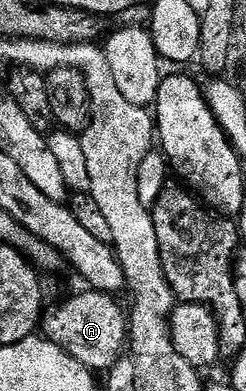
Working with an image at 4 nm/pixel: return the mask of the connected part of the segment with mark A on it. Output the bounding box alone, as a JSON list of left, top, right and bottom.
[41,289,130,372]

